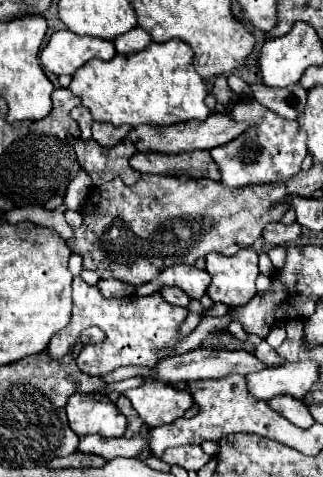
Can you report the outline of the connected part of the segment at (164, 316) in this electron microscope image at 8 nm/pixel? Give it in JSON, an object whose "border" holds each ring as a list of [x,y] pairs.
{"border":[[[80,276],[74,278],[74,310],[66,330],[60,330],[50,340],[50,356],[62,358],[70,346],[76,342],[78,334],[88,326],[98,326],[106,338],[102,344],[86,344],[82,352],[76,356],[78,368],[90,376],[102,376],[112,372],[118,366],[156,366],[158,350],[166,346],[176,346],[180,342],[178,328],[186,318],[186,308],[168,304],[160,292],[152,296],[126,296],[126,298],[104,298],[96,286],[86,284]]]}

